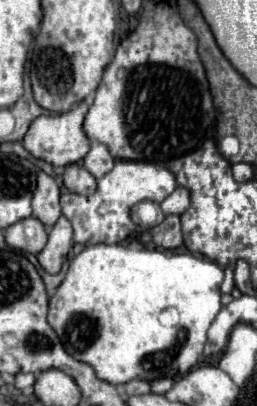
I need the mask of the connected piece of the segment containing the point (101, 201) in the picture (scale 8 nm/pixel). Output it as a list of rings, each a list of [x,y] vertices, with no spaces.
[[[118,160],[116,166],[98,180],[98,188],[94,194],[82,196],[66,192],[60,196],[62,214],[72,222],[74,242],[84,246],[88,244],[120,244],[134,236],[136,224],[128,218],[128,212],[134,204],[142,200],[160,202],[164,196],[170,196],[176,188],[176,178],[170,170],[154,162],[134,162],[134,160]]]

